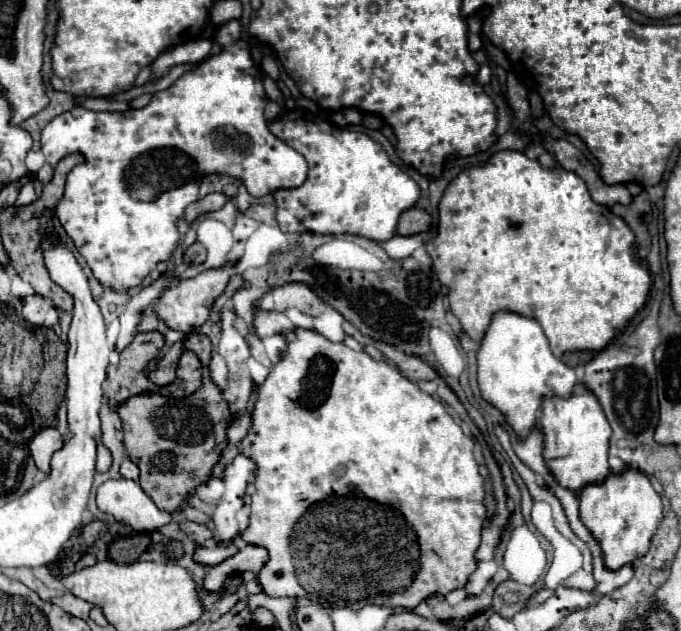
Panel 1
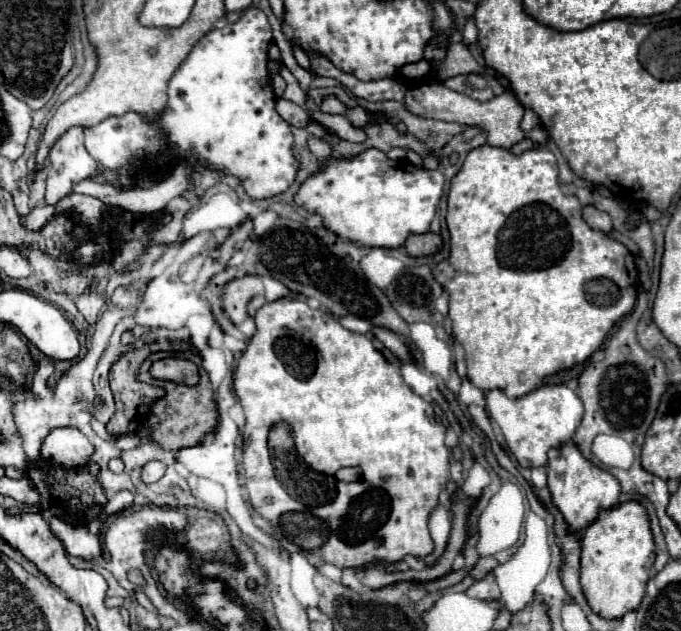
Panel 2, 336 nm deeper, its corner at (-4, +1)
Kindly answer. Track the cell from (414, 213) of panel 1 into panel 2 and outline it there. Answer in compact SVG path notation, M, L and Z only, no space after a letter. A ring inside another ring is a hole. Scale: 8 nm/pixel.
M425 232L425 234L411 234L405 242L405 250L409 256L429 256L441 250L441 236L435 232Z

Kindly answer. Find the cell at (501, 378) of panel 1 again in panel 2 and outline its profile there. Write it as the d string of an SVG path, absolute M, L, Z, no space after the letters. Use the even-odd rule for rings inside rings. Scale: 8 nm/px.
M543 384L517 400L509 400L501 390L489 390L485 396L489 416L501 428L509 450L523 468L545 466L549 448L571 440L583 416L583 402L567 384Z

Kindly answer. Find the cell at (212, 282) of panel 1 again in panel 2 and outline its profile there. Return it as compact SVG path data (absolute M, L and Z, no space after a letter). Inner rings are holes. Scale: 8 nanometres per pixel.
M247 220L247 222L243 222L237 230L233 230L233 232L229 234L229 238L227 238L227 240L221 244L221 248L219 248L219 254L217 254L217 262L219 262L219 264L223 264L223 266L229 264L229 258L231 258L237 250L243 248L245 240L249 238L251 228L253 228L253 222Z

